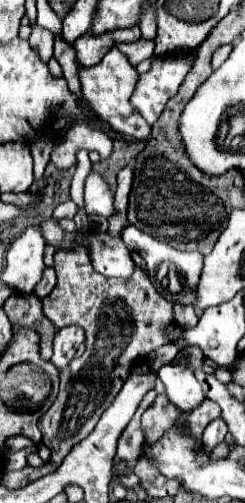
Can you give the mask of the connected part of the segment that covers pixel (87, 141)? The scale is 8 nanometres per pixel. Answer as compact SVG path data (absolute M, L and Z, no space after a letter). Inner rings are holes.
M85 123L73 125L57 143L51 153L51 161L57 169L69 169L77 165L77 151L79 149L97 151L99 155L105 155L105 159L113 153L113 141L99 129L87 127Z

